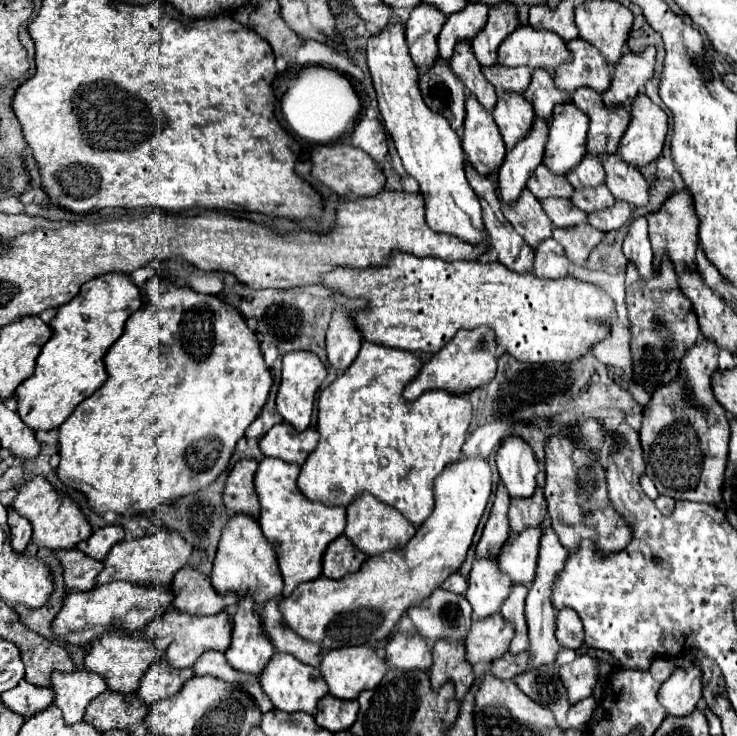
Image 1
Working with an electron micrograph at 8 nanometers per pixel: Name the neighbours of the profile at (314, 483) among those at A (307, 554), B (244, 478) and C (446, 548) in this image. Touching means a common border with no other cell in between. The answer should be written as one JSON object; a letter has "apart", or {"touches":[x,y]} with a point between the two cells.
{"A":{"touches":[312,499]},"B":"apart","C":{"touches":[433,492]}}

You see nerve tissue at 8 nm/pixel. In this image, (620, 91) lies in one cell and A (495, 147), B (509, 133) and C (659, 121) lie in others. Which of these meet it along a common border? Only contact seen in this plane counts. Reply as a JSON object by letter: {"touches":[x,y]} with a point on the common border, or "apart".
{"A":"apart","B":"apart","C":{"touches":[635,98]}}

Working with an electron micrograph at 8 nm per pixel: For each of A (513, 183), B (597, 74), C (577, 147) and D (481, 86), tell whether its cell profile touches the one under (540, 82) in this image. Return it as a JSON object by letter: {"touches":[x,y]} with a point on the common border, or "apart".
{"A":{"touches":[541,118]},"B":{"touches":[557,86]},"C":{"touches":[555,106]},"D":"apart"}

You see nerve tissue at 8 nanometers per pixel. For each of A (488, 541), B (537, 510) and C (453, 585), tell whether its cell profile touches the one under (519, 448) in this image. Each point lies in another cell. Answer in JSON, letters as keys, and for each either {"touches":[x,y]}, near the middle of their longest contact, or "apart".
{"A":{"touches":[506,489]},"B":{"touches":[525,498]},"C":"apart"}

